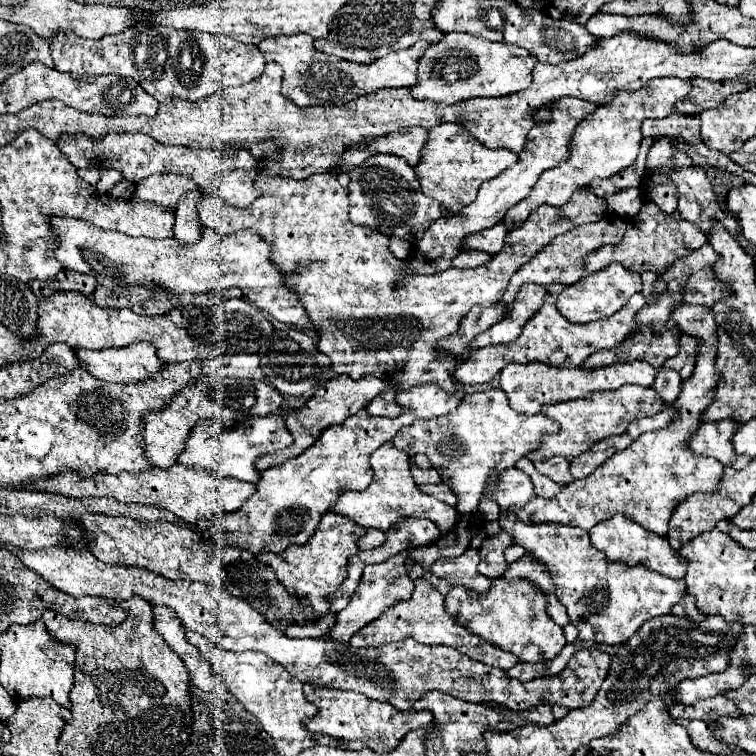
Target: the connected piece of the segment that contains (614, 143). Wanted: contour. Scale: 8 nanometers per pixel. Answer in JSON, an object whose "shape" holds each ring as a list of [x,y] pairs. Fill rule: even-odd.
{"shape":[[[655,78],[637,92],[617,92],[611,104],[597,108],[593,114],[587,116],[587,120],[583,120],[583,124],[577,126],[571,142],[569,160],[557,168],[543,172],[539,182],[533,186],[531,194],[507,212],[508,216],[503,220],[507,230],[513,230],[511,221],[519,228],[519,224],[523,224],[523,220],[527,220],[527,216],[541,204],[551,204],[551,206],[567,204],[575,188],[589,186],[591,180],[595,178],[611,178],[623,172],[625,168],[633,166],[643,138],[641,122],[645,118],[667,118],[669,114],[673,114],[673,106],[679,100],[687,98],[689,92],[691,92],[691,82],[679,78]]]}

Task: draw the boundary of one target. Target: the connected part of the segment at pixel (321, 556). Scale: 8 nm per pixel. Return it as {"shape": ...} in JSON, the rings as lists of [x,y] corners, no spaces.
{"shape":[[[329,512],[323,516],[315,536],[303,546],[289,546],[281,554],[271,554],[271,566],[275,574],[279,576],[279,582],[285,584],[289,592],[295,592],[305,606],[313,606],[313,610],[321,616],[329,612],[327,596],[339,588],[339,584],[347,576],[347,558],[353,556],[359,546],[357,540],[365,534],[365,528],[355,524],[353,520],[347,520],[347,516],[339,516],[335,512]]]}

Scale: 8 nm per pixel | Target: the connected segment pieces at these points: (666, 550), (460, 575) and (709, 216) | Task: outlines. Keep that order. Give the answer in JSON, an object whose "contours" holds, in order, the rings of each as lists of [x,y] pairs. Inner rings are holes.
{"contours":[[[[617,514],[605,522],[599,522],[595,524],[591,530],[589,530],[589,536],[591,536],[591,544],[605,552],[609,560],[617,560],[617,562],[625,562],[629,566],[637,566],[637,564],[643,564],[647,566],[649,570],[655,570],[667,578],[683,578],[685,572],[687,572],[687,560],[679,556],[677,550],[673,550],[669,544],[667,544],[667,538],[661,538],[645,528],[641,528],[639,524],[635,524],[633,520],[629,520],[627,516],[623,514]]],[[[469,548],[463,556],[439,558],[431,566],[431,572],[437,578],[447,580],[449,584],[463,584],[477,592],[487,592],[491,586],[491,580],[485,578],[483,574],[479,574],[477,564],[479,564],[479,550]]],[[[693,166],[679,172],[671,172],[671,178],[679,186],[679,214],[683,220],[697,224],[705,236],[709,236],[711,222],[715,220],[721,222],[727,232],[737,238],[737,222],[731,214],[719,208],[717,196],[703,168]]]]}

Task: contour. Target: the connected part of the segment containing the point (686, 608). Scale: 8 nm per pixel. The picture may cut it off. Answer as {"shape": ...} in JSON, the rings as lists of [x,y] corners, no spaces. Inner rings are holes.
{"shape":[[[685,596],[685,600],[681,600],[679,604],[673,606],[673,614],[689,618],[691,622],[699,622],[705,618],[703,612],[699,612],[699,608],[695,606],[695,598],[693,596]]]}

